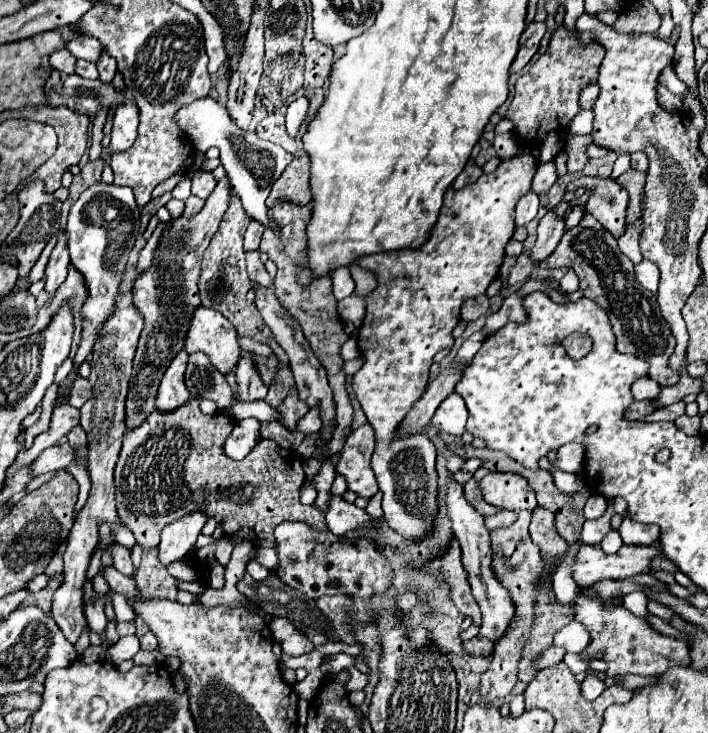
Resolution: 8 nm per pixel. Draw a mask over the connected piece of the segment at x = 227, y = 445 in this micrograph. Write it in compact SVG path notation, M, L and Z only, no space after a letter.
M238 422L224 442L224 454L232 460L242 460L260 440L260 422Z

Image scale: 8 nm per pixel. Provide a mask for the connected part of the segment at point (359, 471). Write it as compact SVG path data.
M364 424L346 438L346 444L340 452L340 460L336 464L336 472L346 478L348 490L364 498L370 498L378 492L378 482L370 468L372 450L374 430L370 424Z

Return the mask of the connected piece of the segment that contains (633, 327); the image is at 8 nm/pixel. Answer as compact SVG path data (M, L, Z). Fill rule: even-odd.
M586 214L582 222L566 232L562 238L566 240L560 240L556 250L540 262L539 266L549 269L572 268L580 278L580 290L584 290L584 296L606 310L612 330L616 334L616 348L620 352L648 360L648 376L660 386L674 386L680 376L678 372L670 370L668 358L674 352L676 338L672 336L668 322L660 314L656 294L640 286L634 276L632 262L620 252L616 238L590 214Z

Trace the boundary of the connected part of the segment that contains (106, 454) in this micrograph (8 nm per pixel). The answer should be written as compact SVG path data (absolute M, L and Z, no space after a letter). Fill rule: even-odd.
M128 306L124 310L116 310L116 314L104 324L104 330L100 330L100 338L96 338L96 346L92 352L92 398L82 406L82 418L80 426L86 430L88 436L88 474L92 480L92 490L88 496L86 506L82 508L78 520L74 522L70 534L68 534L68 548L64 552L64 584L54 592L52 598L52 616L56 624L60 626L64 638L74 644L86 626L86 618L82 612L82 596L84 596L84 582L86 582L86 568L90 564L90 554L94 546L98 544L98 524L104 520L110 528L115 530L115 539L122 546L131 549L136 543L135 537L120 522L116 514L116 502L114 502L114 466L116 466L116 454L120 454L122 438L124 438L124 402L128 394L128 384L132 376L132 360L136 352L136 344L142 332L142 318L140 312L134 306Z

